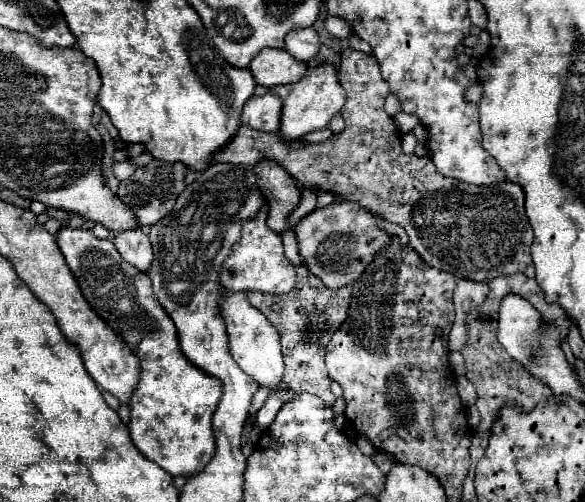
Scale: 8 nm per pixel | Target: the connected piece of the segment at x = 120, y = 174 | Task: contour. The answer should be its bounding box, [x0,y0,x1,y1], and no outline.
[114,159,138,179]

